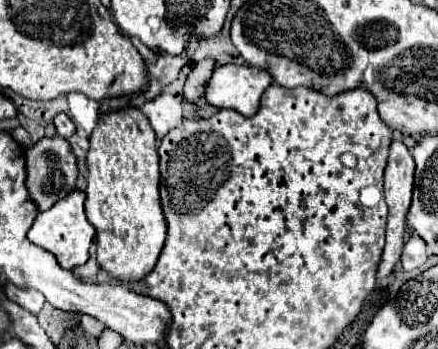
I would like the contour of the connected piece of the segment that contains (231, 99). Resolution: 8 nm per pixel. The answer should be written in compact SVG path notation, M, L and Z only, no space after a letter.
M226 64L226 66L216 66L212 72L212 78L206 82L206 92L204 92L204 100L210 106L216 106L220 110L236 110L242 116L250 118L258 112L260 108L260 96L262 92L272 84L272 76L270 72L262 70L262 68L254 68L254 66L238 66L238 64Z

